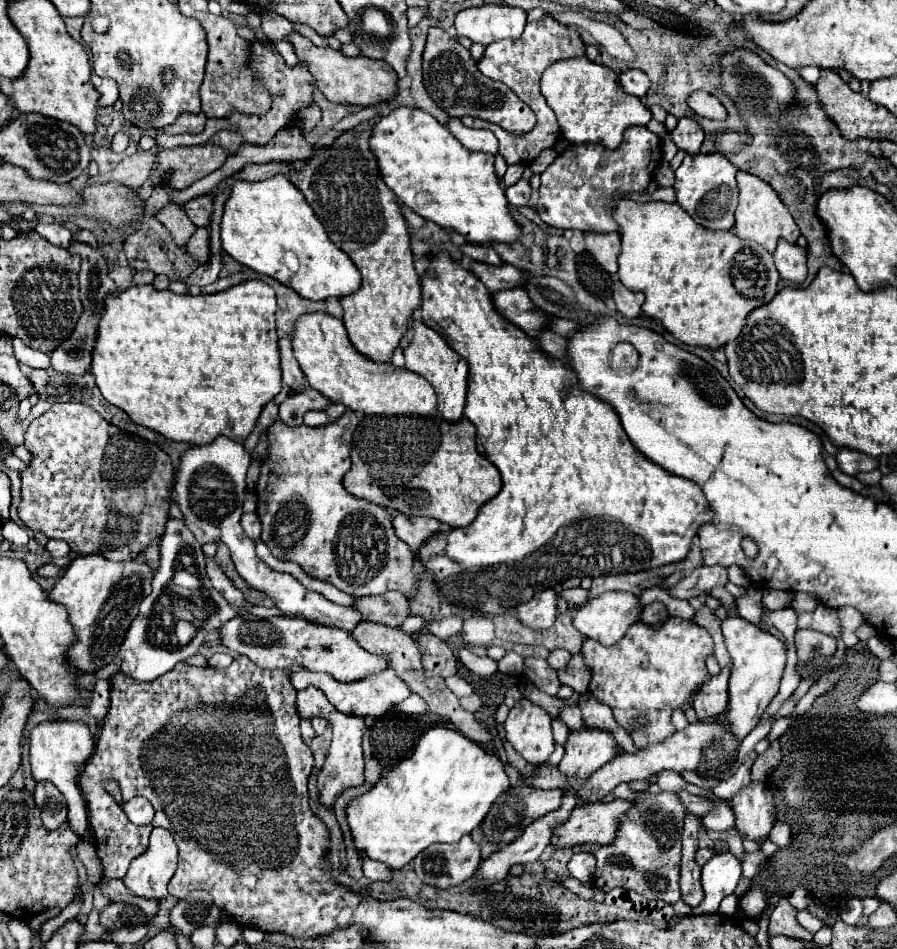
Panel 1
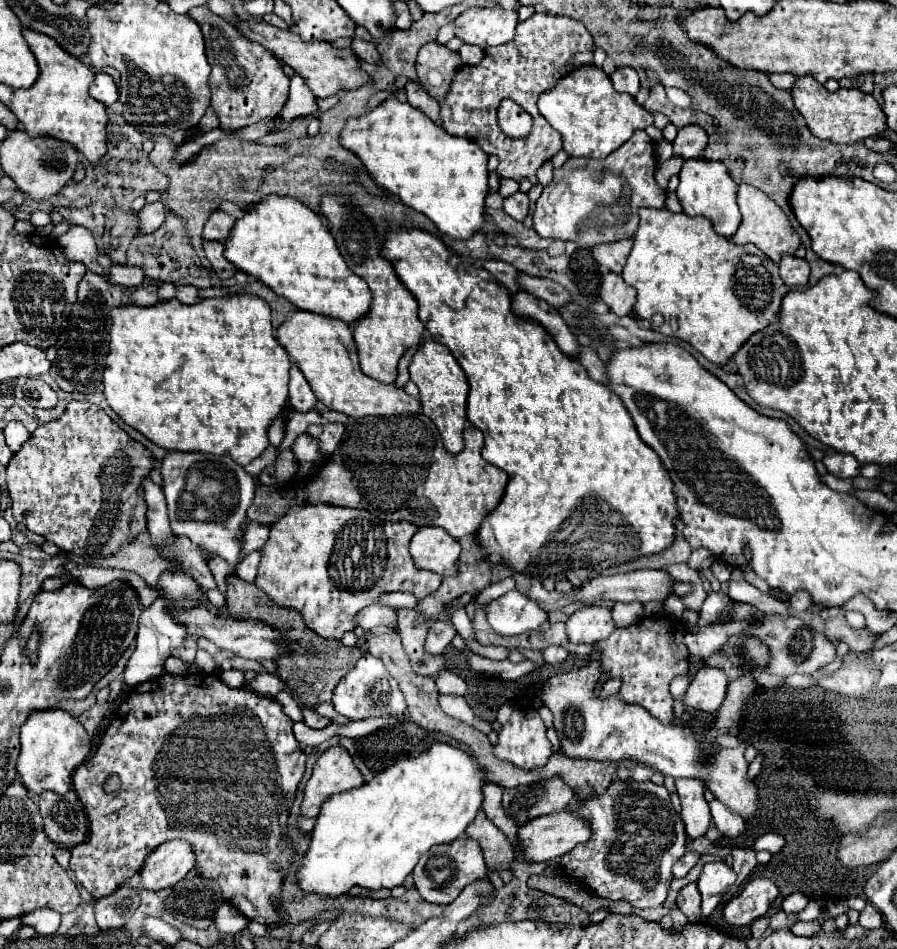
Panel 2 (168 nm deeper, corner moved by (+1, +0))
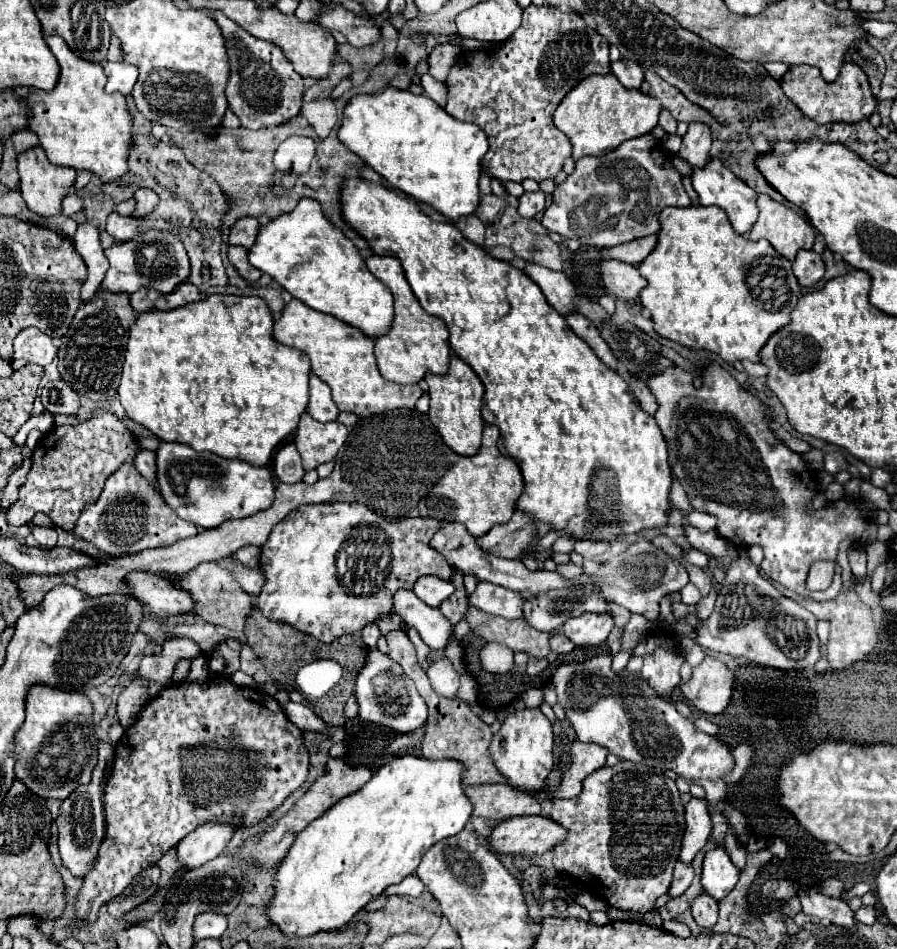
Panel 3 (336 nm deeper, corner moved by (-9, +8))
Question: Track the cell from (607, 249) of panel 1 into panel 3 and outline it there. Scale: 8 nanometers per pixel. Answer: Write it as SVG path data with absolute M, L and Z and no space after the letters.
M643 237L639 241L629 241L629 243L621 243L621 245L615 245L615 247L609 247L605 251L605 255L609 259L617 259L617 261L625 261L625 263L641 263L655 247L657 243L657 237Z

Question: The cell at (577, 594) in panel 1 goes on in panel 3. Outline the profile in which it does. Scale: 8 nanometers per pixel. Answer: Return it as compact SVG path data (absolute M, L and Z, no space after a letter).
M567 563L567 565L557 565L557 573L563 575L565 579L575 579L575 577L579 577L583 573L583 569L573 565L573 563Z

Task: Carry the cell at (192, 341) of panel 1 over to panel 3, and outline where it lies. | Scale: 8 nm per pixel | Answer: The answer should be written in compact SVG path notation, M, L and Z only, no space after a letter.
M209 295L201 301L183 305L179 309L171 309L171 311L149 309L149 311L141 311L137 315L135 325L129 329L129 343L127 343L127 351L125 351L125 363L123 363L123 377L121 377L121 385L119 385L117 393L119 393L123 409L127 411L127 417L131 417L133 421L147 427L161 441L187 443L197 451L211 451L211 453L217 453L221 457L243 459L251 465L269 465L273 459L273 453L275 453L273 449L297 427L299 417L307 407L309 373L311 373L309 357L303 351L293 349L293 347L285 347L285 345L275 341L275 337L273 337L273 315L271 315L269 305L261 297Z

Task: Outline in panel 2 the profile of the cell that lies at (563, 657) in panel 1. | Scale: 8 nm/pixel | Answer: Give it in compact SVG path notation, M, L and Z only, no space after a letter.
M547 647L543 651L543 659L549 665L559 665L559 663L565 661L565 657L567 657L567 651L563 647Z

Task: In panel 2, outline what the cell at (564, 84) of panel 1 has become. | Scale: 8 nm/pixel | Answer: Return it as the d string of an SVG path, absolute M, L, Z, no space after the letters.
M595 65L575 69L559 83L543 93L537 101L539 113L561 133L563 151L569 157L593 157L603 159L619 149L637 129L647 129L653 123L653 115L645 111L627 93L617 93L603 73Z

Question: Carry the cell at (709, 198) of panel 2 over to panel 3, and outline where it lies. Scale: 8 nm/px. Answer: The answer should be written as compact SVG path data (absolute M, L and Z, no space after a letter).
M711 159L701 169L693 169L691 183L699 195L699 203L721 207L729 215L729 221L737 233L747 233L753 227L753 223L757 221L757 205L755 205L757 193L753 189L749 189L749 185L745 185L739 177L735 177L735 173L731 169L727 169L719 159Z

